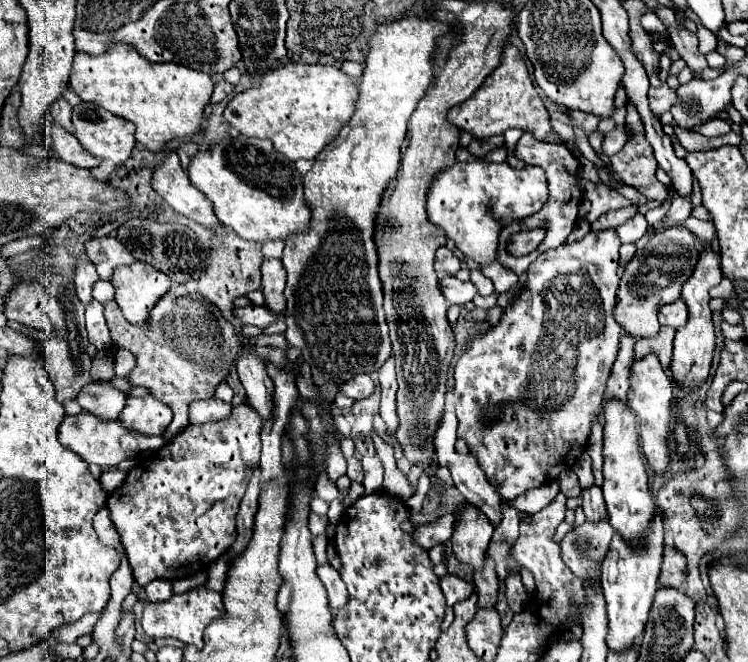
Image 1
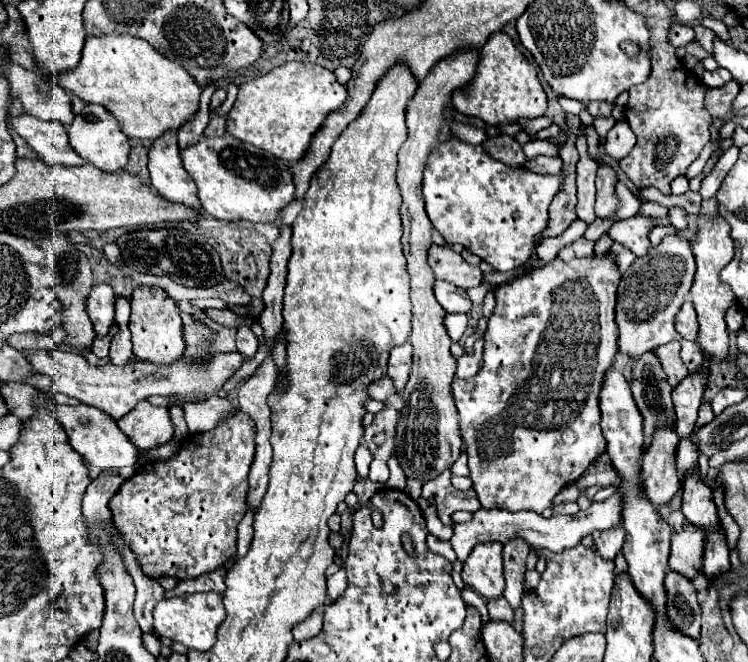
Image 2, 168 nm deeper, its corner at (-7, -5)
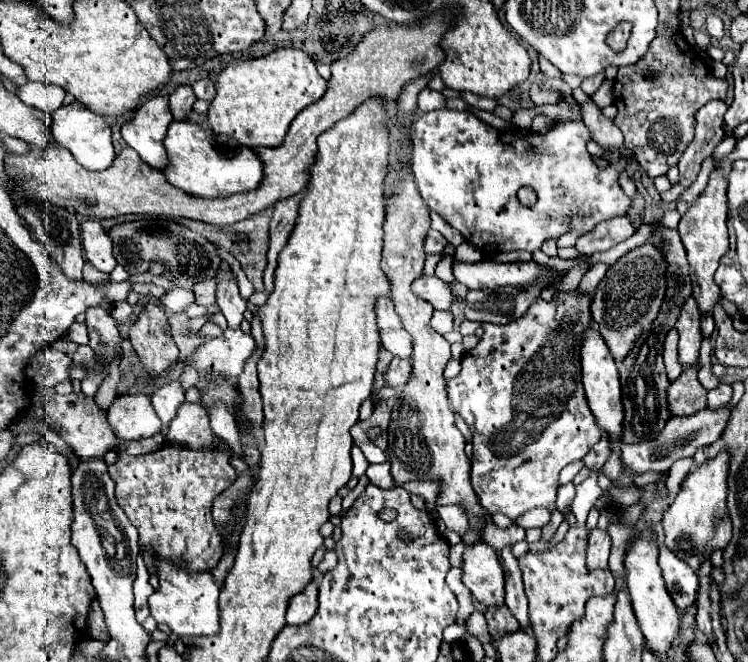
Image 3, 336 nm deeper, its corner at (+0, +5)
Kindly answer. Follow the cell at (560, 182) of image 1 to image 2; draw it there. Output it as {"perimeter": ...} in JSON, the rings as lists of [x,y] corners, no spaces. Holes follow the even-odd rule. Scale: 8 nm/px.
{"perimeter":[[[530,140],[530,142],[526,142],[526,144],[522,146],[522,150],[524,150],[524,154],[526,154],[530,160],[536,158],[538,154],[558,156],[558,148],[556,148],[552,142],[548,142],[548,140]]]}

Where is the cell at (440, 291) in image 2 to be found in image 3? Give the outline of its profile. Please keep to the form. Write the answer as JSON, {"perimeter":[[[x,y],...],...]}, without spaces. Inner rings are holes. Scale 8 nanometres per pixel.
{"perimeter":[[[427,274],[419,276],[413,282],[413,292],[419,298],[433,304],[435,310],[447,310],[455,300],[451,286],[447,282],[443,282],[443,280],[439,280],[435,274],[433,276],[427,276]]]}

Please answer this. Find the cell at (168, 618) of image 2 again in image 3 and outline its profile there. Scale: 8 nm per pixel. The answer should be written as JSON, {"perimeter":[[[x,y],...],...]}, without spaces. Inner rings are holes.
{"perimeter":[[[155,558],[157,566],[157,576],[159,576],[159,590],[149,598],[149,610],[151,616],[157,620],[157,624],[167,624],[169,630],[177,636],[211,636],[217,634],[219,630],[219,606],[217,606],[217,596],[219,596],[219,586],[213,580],[211,572],[187,572],[181,566],[173,566],[171,562],[161,562]]]}

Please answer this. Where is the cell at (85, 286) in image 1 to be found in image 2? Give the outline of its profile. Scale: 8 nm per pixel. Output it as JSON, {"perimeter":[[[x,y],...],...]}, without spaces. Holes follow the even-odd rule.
{"perimeter":[[[96,284],[88,296],[88,316],[96,336],[106,336],[114,324],[114,292],[108,284]]]}

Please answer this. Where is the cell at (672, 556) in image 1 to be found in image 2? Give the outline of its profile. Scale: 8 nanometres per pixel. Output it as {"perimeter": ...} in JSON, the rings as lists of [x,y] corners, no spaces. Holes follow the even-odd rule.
{"perimeter":[[[686,520],[682,524],[682,530],[672,534],[672,550],[668,560],[670,568],[692,580],[700,572],[698,568],[702,566],[704,544],[706,544],[706,530]]]}

